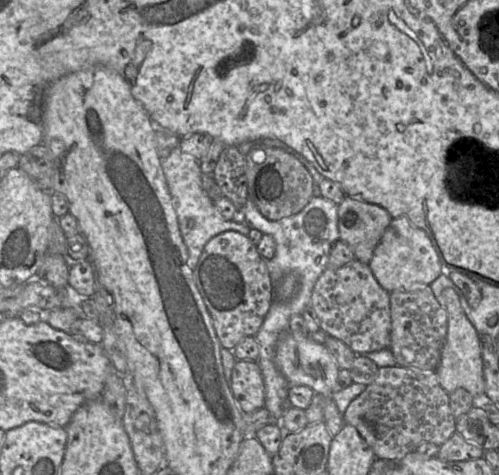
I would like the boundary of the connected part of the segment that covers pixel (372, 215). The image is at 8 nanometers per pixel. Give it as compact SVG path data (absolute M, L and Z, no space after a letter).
M348 195L338 205L337 214L339 240L351 248L356 260L369 264L392 217L380 205Z

